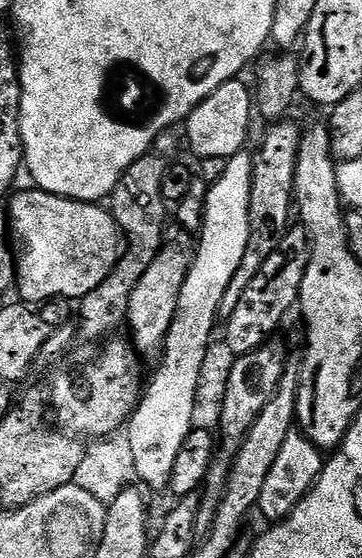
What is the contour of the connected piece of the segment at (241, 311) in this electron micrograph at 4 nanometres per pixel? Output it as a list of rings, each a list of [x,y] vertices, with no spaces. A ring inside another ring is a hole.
[[[300,226],[289,227],[271,258],[272,265],[265,267],[259,276],[253,278],[250,286],[246,286],[238,302],[227,313],[228,325],[224,328],[224,344],[232,351],[233,357],[245,356],[269,343],[271,336],[268,335],[279,326],[280,319],[291,308],[293,311],[297,307],[302,278],[306,274],[309,258],[310,245],[307,231]]]

